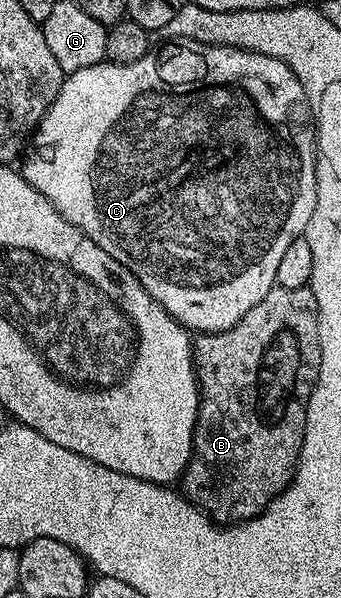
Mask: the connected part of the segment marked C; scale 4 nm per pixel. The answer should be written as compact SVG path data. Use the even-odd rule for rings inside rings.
M182 39L163 43L163 46L159 50L157 49L148 51L141 59L137 59L137 63L129 63L128 65L104 63L93 67L81 67L81 71L66 74L63 78L61 91L57 91L57 99L53 99L49 111L40 119L39 128L35 130L26 146L21 172L34 189L41 191L41 195L45 195L45 199L49 199L49 203L53 203L53 207L66 221L73 223L73 227L77 227L85 235L89 235L89 239L93 239L93 243L97 243L97 247L101 247L101 251L109 251L109 255L113 255L113 259L117 259L117 263L121 263L126 269L133 271L133 275L139 280L141 287L145 287L145 291L149 291L151 298L174 321L179 322L184 329L194 331L196 334L220 333L236 325L245 315L245 311L253 311L253 307L257 307L257 303L261 303L261 299L265 299L265 295L269 295L269 291L276 286L277 267L280 265L281 258L284 257L289 243L293 243L293 239L306 234L307 224L313 215L313 207L317 207L317 179L320 176L317 172L317 142L313 114L311 105L307 102L305 87L301 87L297 75L293 75L293 71L289 71L289 67L285 67L285 63L281 63L281 59L273 59L269 55L261 55L260 53L251 53L248 49L234 49L228 45L206 45Z

